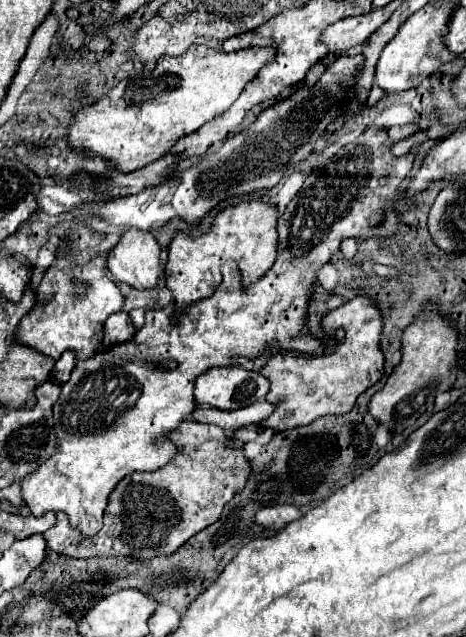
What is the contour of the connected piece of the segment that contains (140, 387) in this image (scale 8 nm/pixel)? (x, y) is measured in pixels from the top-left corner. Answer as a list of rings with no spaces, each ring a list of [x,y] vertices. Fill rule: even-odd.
[[[369,127],[355,143],[341,147],[339,153],[335,153],[323,167],[315,169],[307,177],[279,219],[279,255],[273,267],[261,279],[251,285],[243,285],[239,269],[235,263],[227,261],[223,265],[223,283],[211,297],[185,307],[181,313],[175,311],[175,303],[161,309],[149,309],[145,313],[147,321],[143,329],[139,329],[131,341],[75,363],[75,369],[71,371],[73,377],[61,387],[59,401],[53,405],[55,435],[59,441],[57,451],[51,459],[47,459],[47,463],[21,481],[23,501],[29,505],[33,515],[39,517],[47,511],[65,511],[71,519],[71,525],[83,535],[97,535],[103,527],[107,497],[115,489],[117,481],[135,471],[155,471],[177,455],[179,447],[169,439],[169,433],[173,433],[179,423],[189,419],[197,409],[193,385],[203,371],[211,367],[237,365],[235,357],[257,359],[267,349],[311,355],[323,347],[323,339],[313,335],[307,325],[307,307],[317,281],[317,271],[329,263],[335,253],[339,253],[343,239],[387,237],[395,235],[395,231],[401,227],[393,197],[399,193],[401,181],[411,173],[415,153],[409,151],[403,157],[395,157],[391,153],[393,145],[395,141],[387,135],[387,129]],[[169,361],[175,361],[177,367],[165,369],[161,365]]]

